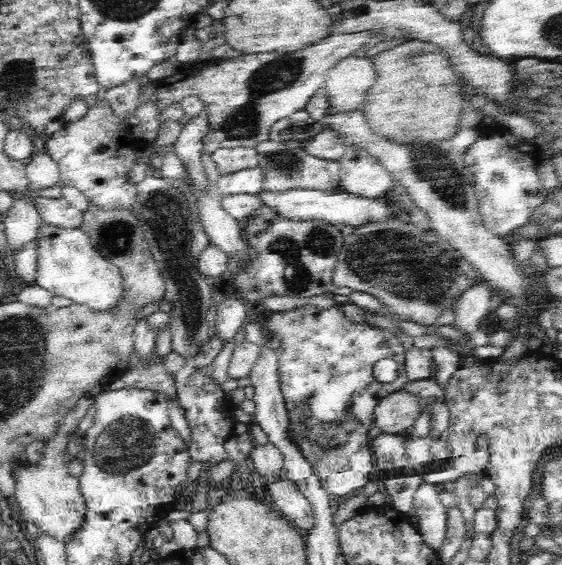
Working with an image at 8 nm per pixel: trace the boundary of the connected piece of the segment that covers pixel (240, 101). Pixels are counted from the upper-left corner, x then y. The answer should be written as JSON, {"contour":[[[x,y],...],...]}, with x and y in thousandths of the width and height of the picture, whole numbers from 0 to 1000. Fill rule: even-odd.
{"contour":[[[644,53],[641,57],[591,60],[584,67],[577,67],[573,74],[559,78],[541,88],[530,92],[509,92],[498,96],[495,92],[470,92],[466,96],[431,96],[413,104],[384,104],[367,112],[367,120],[359,120],[359,127],[349,135],[342,129],[343,115],[335,112],[322,122],[331,129],[331,136],[322,142],[310,138],[285,138],[267,143],[251,152],[249,175],[253,182],[270,172],[285,179],[285,195],[299,182],[320,182],[327,168],[352,168],[363,179],[365,191],[374,200],[374,227],[361,244],[359,274],[377,274],[391,262],[454,262],[459,253],[479,246],[480,225],[495,212],[512,209],[525,198],[543,195],[544,186],[562,159],[578,152],[580,135],[587,127],[587,120],[610,103],[633,92],[637,85],[648,83],[662,55]]]}

